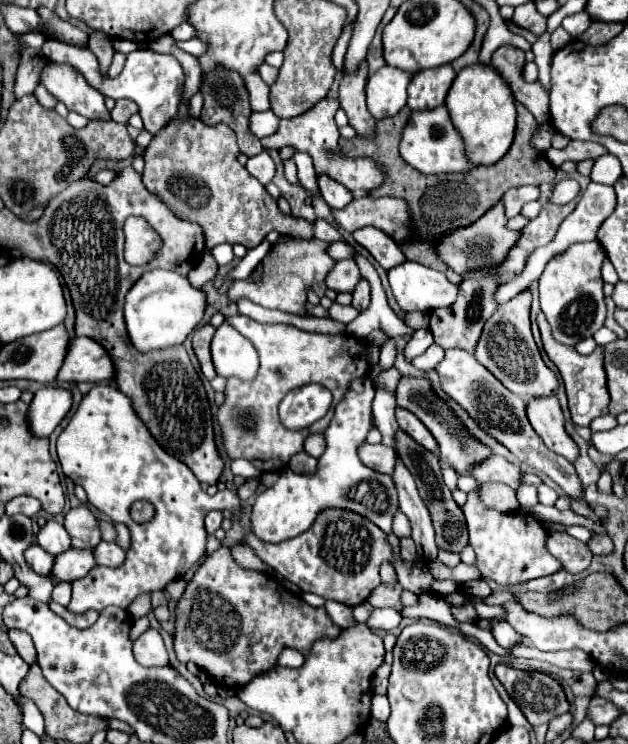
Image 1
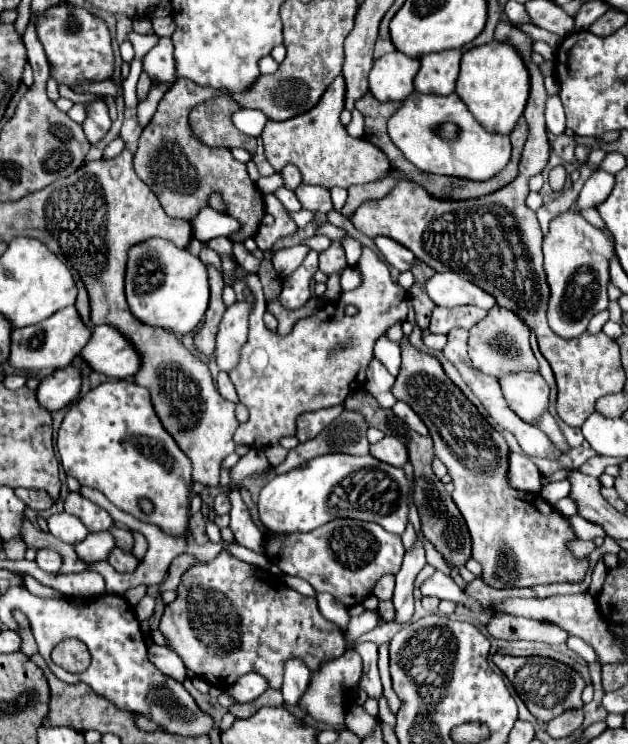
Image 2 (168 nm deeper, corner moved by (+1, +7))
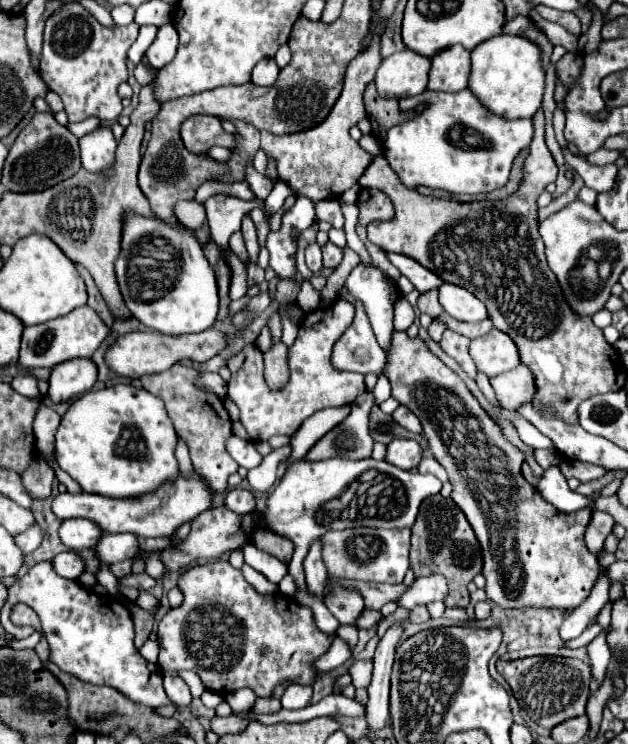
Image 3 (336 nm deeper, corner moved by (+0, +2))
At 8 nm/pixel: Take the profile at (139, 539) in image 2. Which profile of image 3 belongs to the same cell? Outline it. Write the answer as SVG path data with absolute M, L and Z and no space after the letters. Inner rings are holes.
M150 556L150 560L146 562L146 572L152 576L152 578L162 578L164 576L164 566L162 562L158 560L158 556Z

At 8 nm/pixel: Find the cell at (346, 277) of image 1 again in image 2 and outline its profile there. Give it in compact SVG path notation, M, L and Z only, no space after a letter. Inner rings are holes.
M331 243L331 247L319 255L319 269L327 277L333 275L333 273L343 273L343 269L347 269L345 251L339 243Z

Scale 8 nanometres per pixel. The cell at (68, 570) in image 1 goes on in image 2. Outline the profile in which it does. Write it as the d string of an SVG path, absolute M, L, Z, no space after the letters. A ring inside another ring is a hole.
M101 531L101 533L91 533L81 543L77 543L75 553L83 563L93 563L93 561L107 559L107 555L113 547L115 547L115 541L113 541L111 533Z

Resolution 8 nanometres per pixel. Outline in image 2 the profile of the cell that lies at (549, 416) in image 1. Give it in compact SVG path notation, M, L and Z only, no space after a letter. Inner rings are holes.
M515 373L499 381L509 407L523 421L537 421L549 409L549 385L539 373Z

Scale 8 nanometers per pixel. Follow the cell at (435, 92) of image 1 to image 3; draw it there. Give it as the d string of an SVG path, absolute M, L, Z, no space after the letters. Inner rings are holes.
M450 46L432 58L428 90L460 92L468 86L470 50L464 46Z

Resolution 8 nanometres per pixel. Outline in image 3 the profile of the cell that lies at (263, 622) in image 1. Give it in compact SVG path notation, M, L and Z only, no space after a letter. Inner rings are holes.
M214 560L190 568L180 576L178 586L184 592L184 602L178 608L168 610L158 624L158 666L162 670L192 670L208 690L218 694L250 688L256 696L270 696L272 688L284 680L292 680L294 684L312 684L316 680L310 664L330 648L334 638L316 630L310 608L300 606L294 598L286 600L282 594L258 594L244 580L242 572L232 568L226 560Z

